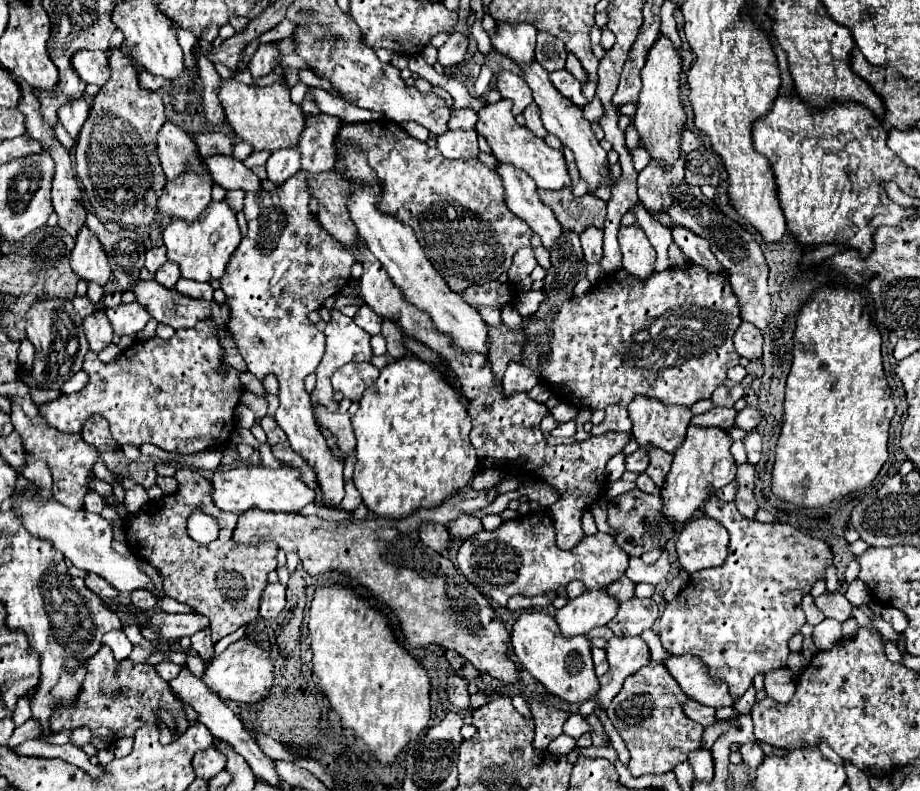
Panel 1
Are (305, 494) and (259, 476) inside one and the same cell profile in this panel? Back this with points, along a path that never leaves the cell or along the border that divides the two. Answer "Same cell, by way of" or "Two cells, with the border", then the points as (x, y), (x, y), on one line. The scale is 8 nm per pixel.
Same cell, by way of (281, 498)

